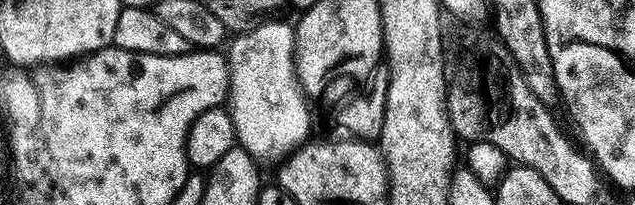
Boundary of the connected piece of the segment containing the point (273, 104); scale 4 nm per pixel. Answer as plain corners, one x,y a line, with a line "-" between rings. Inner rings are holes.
271,20
254,30
237,35
234,43
229,43
228,61
230,68
229,105
234,115
234,133
236,142
256,160
278,158
289,155
311,137
310,110
306,107
307,95
298,78
298,69
294,66
294,37
296,30
286,22

